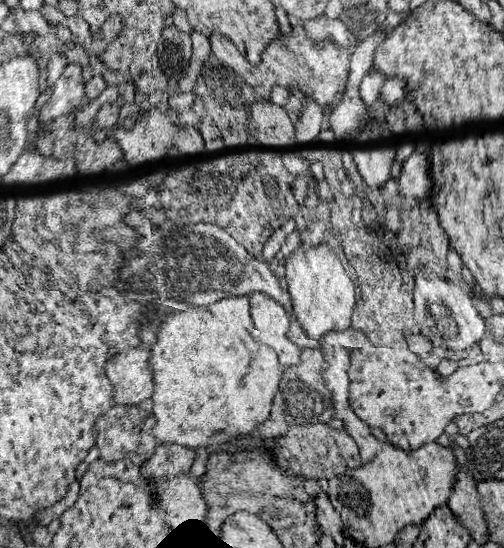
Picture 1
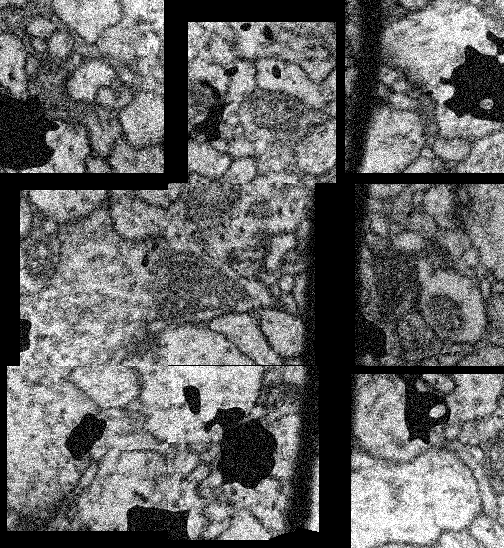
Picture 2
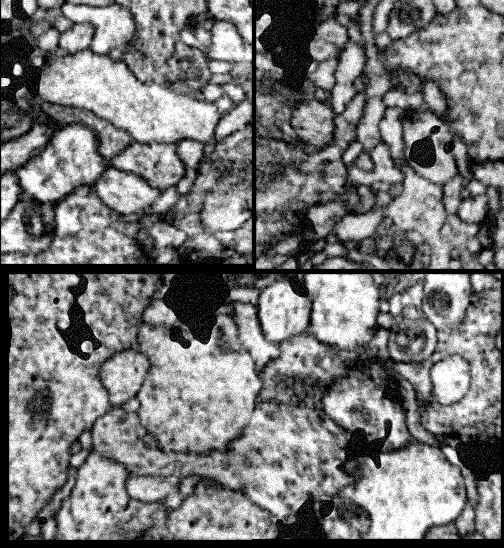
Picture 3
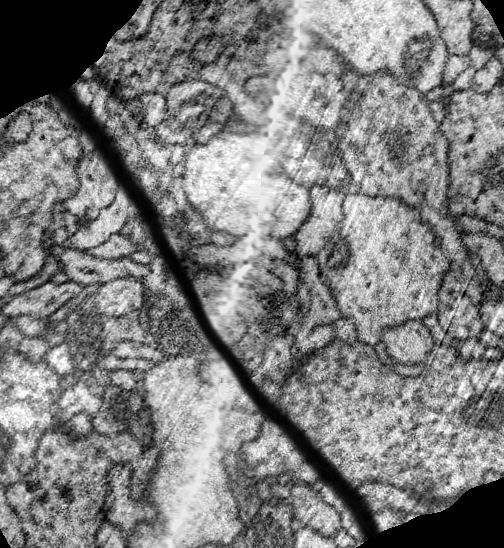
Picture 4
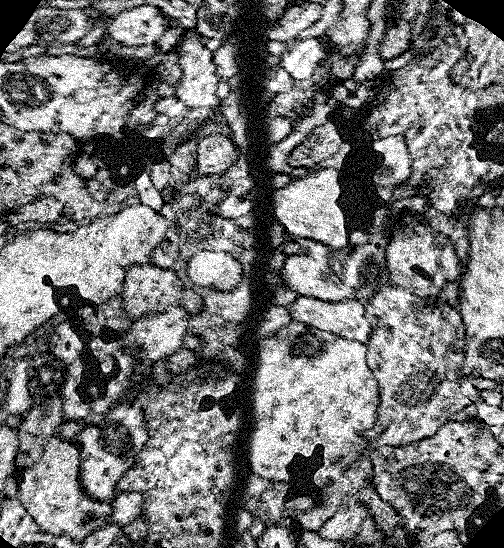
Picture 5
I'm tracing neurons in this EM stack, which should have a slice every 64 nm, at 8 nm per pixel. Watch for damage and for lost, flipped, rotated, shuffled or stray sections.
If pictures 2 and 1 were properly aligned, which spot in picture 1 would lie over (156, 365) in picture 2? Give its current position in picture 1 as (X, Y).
(164, 342)

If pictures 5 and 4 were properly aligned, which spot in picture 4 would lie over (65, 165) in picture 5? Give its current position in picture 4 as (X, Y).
(73, 442)

